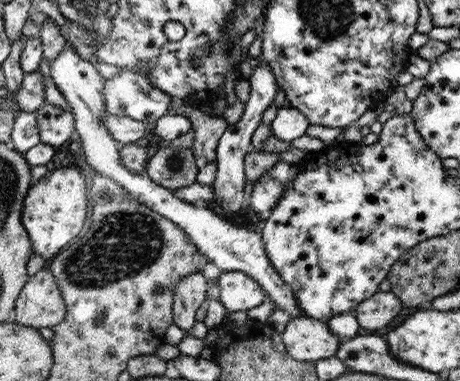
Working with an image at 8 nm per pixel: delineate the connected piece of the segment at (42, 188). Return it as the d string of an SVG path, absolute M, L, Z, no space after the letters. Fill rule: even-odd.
M62 167L43 176L30 189L22 205L22 225L33 242L33 251L44 258L57 256L81 233L87 218L87 184L77 168Z

